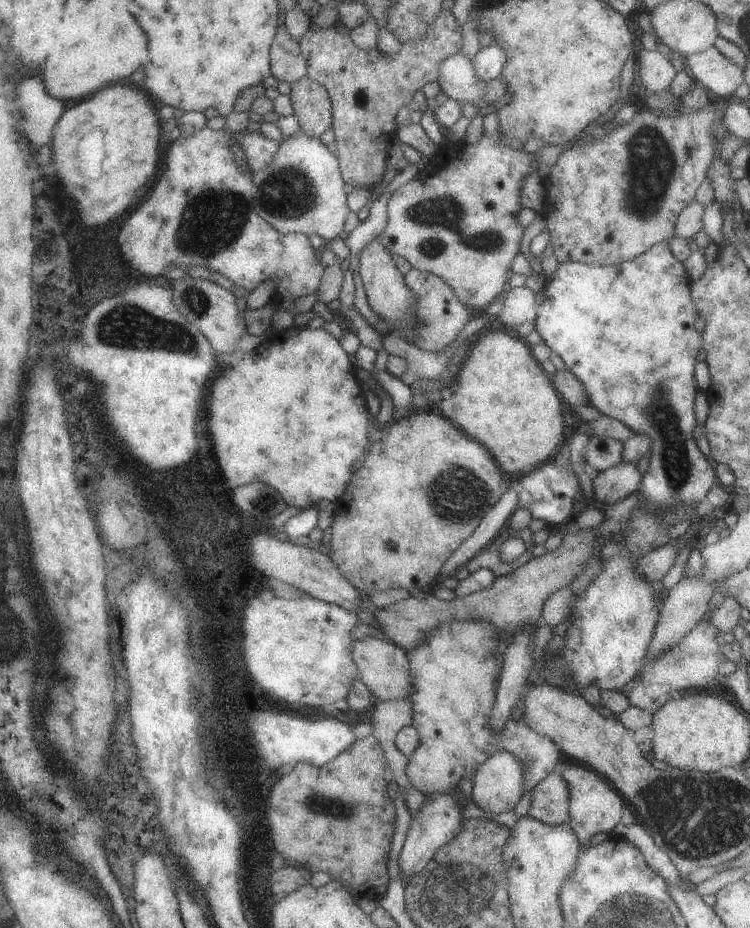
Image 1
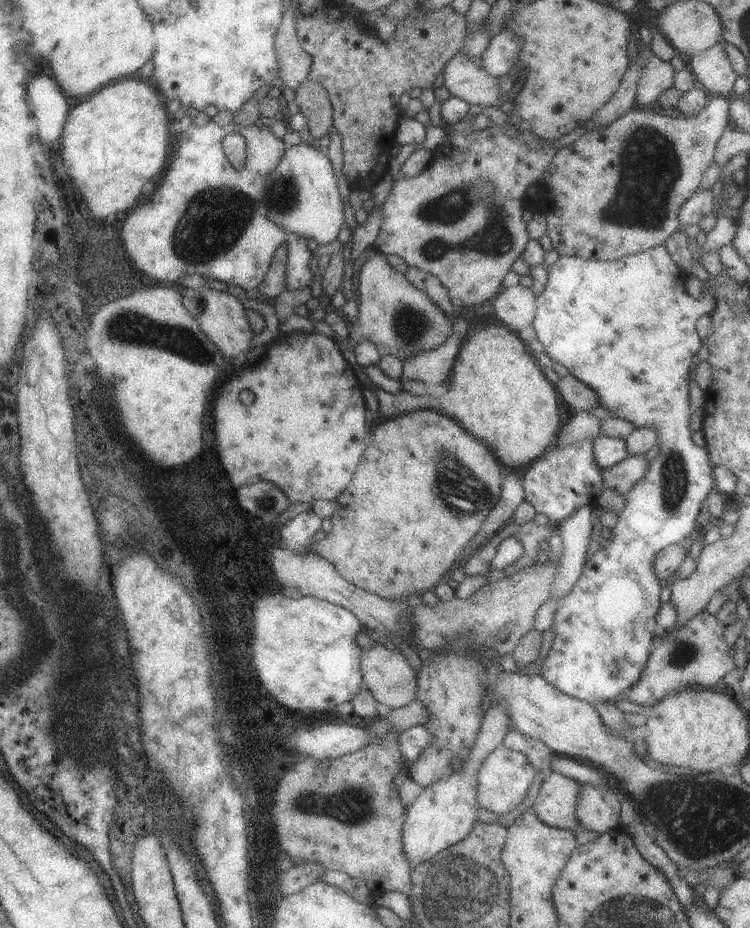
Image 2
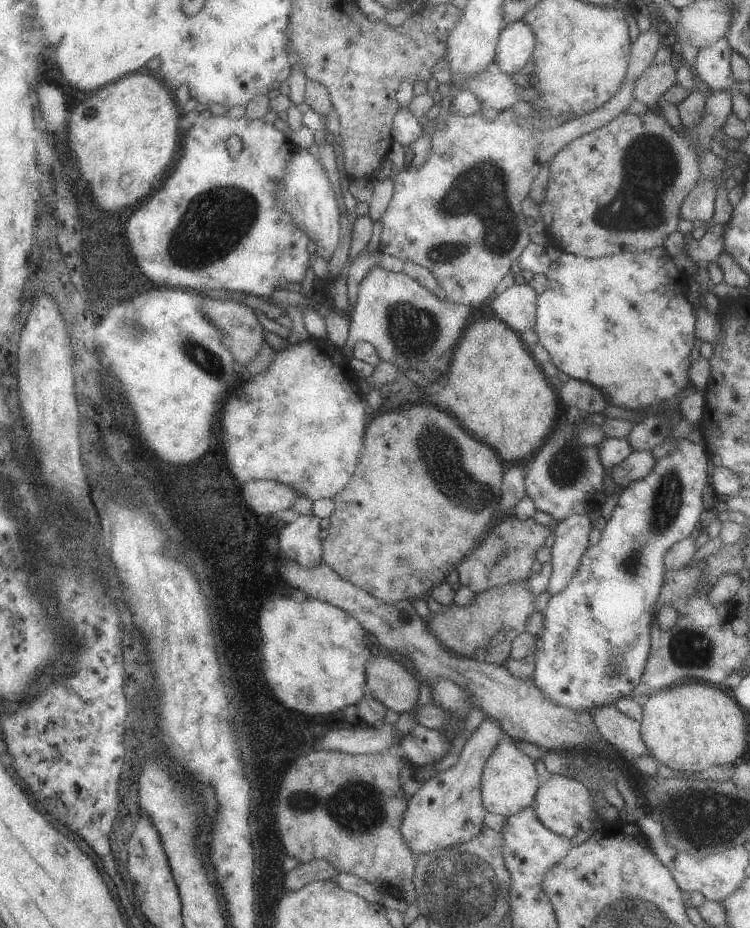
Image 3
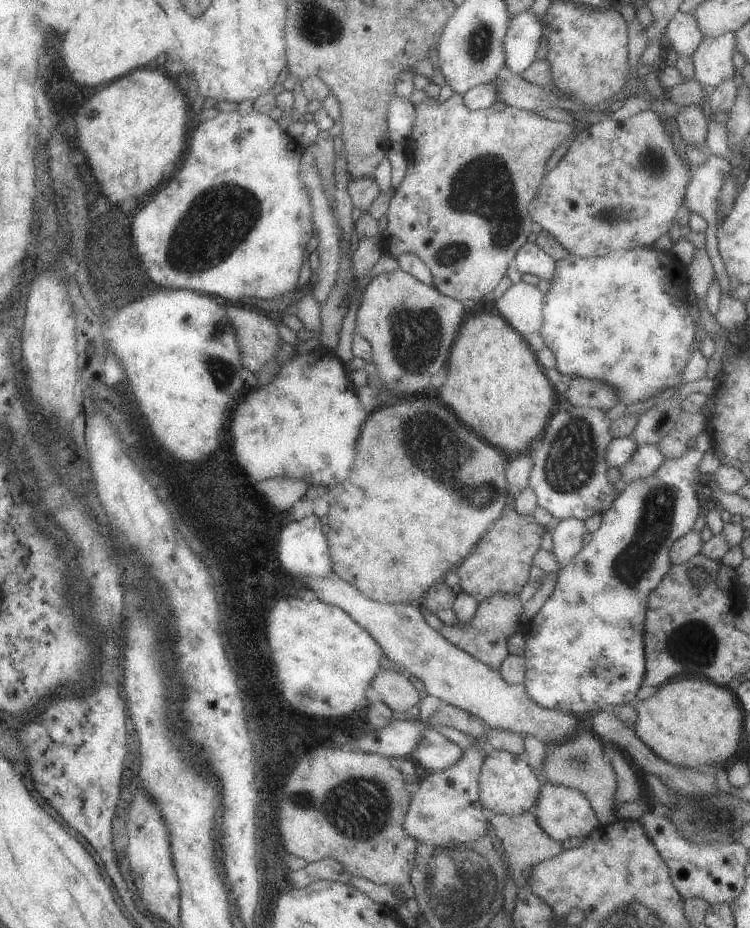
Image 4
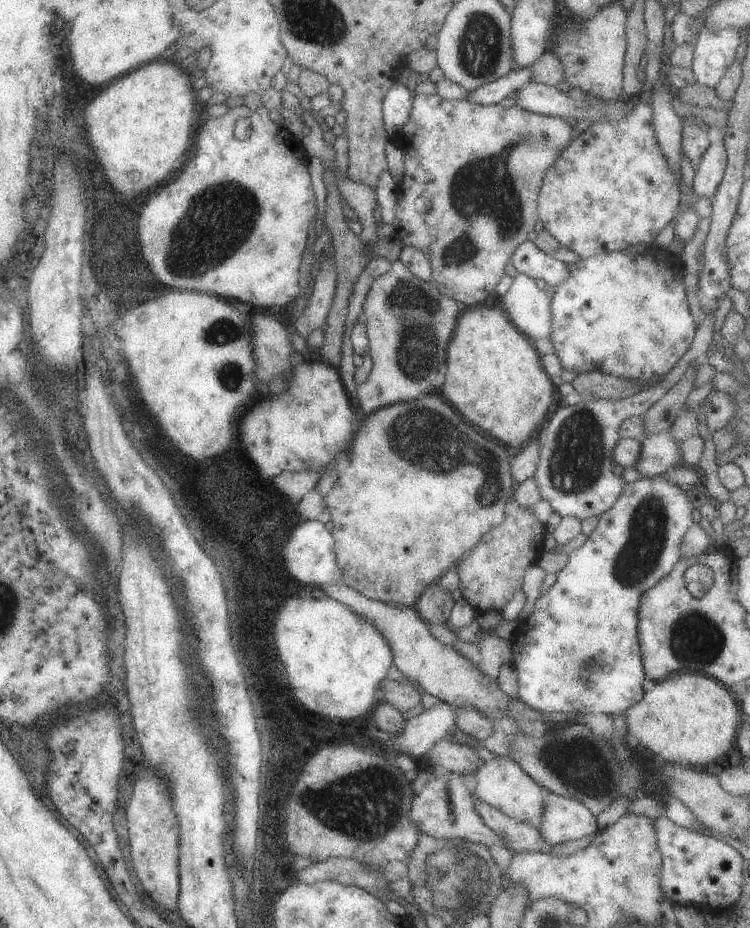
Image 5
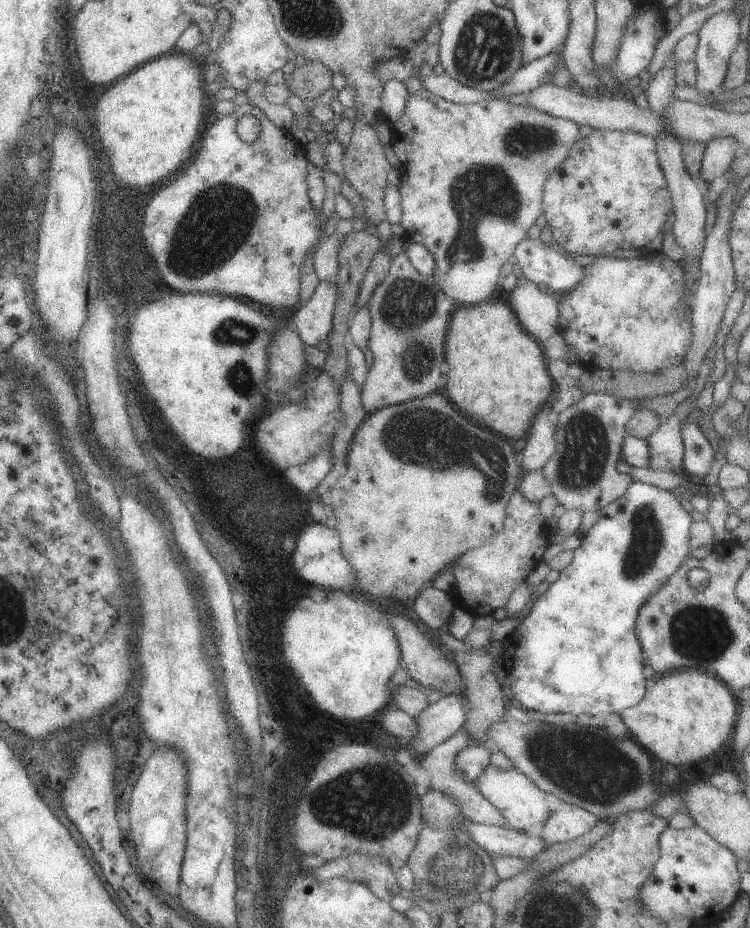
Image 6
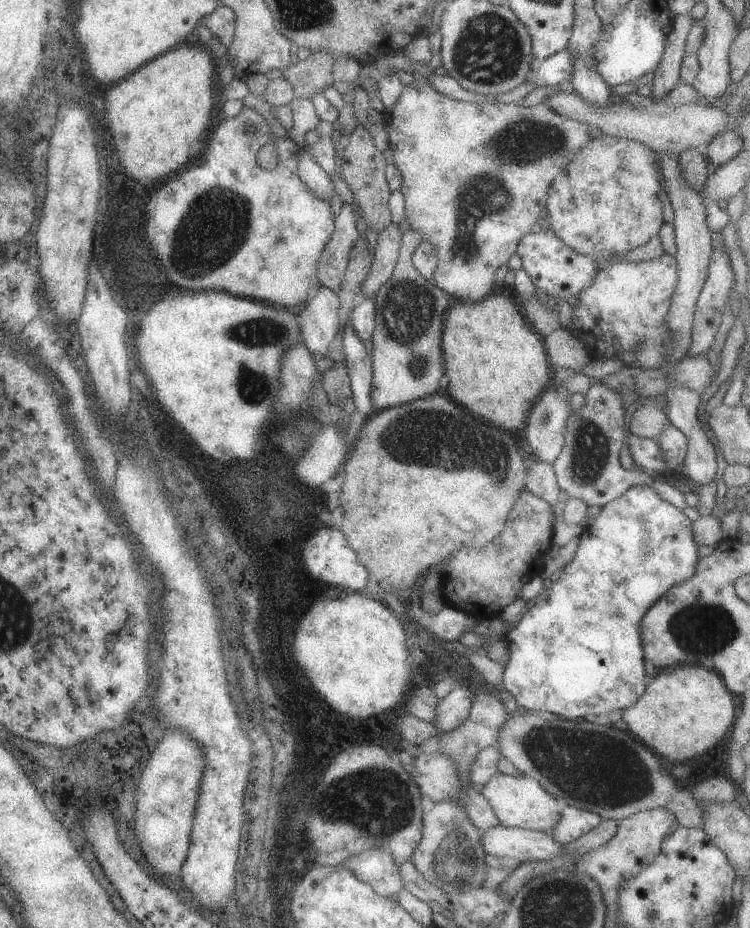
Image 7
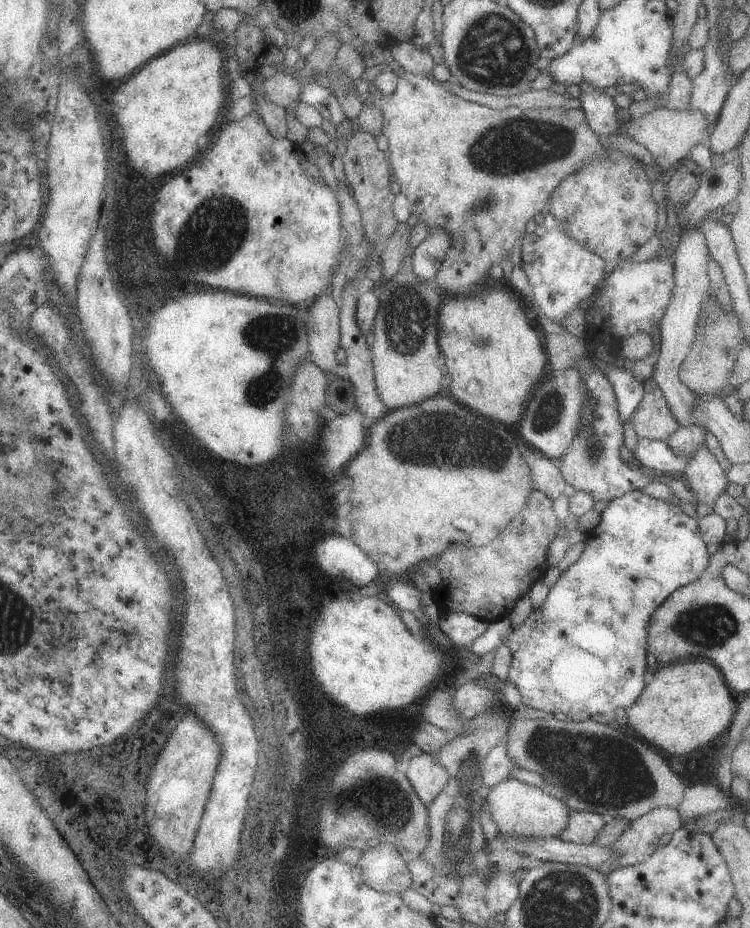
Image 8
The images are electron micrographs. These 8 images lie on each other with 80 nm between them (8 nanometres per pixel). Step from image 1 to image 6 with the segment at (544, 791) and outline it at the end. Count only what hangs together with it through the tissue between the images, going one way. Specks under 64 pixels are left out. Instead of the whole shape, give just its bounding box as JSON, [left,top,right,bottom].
[541,803,599,844]

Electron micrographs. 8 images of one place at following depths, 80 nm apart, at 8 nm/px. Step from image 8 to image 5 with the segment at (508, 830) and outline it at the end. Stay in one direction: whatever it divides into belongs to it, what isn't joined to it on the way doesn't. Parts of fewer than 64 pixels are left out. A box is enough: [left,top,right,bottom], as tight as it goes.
[473,756,549,825]

